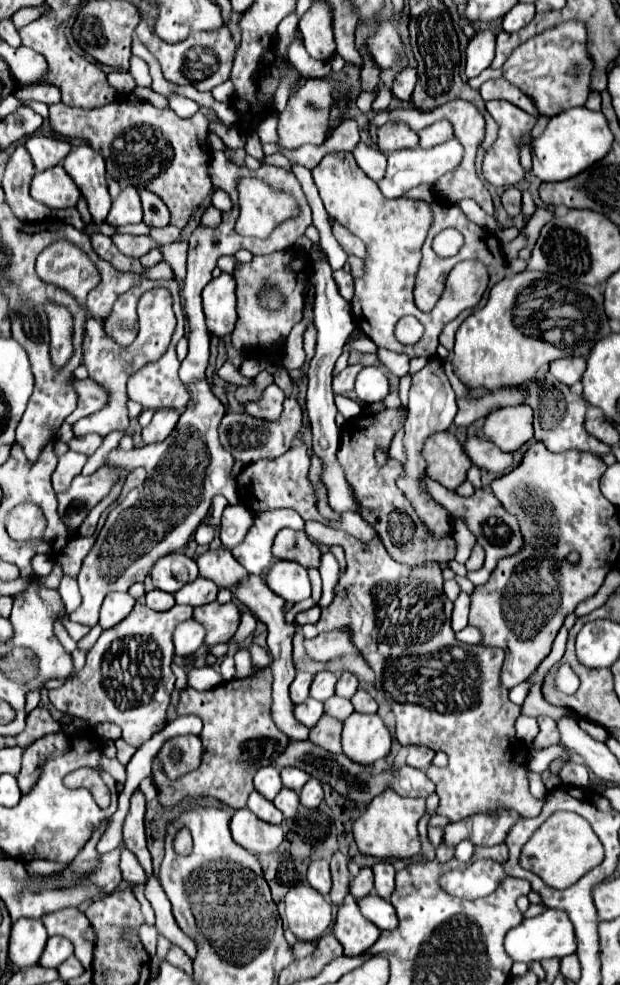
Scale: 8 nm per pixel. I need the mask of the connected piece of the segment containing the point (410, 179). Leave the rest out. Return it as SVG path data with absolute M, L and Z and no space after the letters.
M453 138L445 144L433 146L429 150L423 148L415 148L415 150L395 150L391 154L387 154L387 170L383 180L379 180L379 190L385 198L401 198L407 190L419 186L419 184L427 184L433 186L445 172L453 170L459 166L463 158L463 146Z

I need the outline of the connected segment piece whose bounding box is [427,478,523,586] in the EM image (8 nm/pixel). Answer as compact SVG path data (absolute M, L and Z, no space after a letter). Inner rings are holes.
M427 478L427 486L429 486L431 496L433 496L437 502L441 502L455 518L461 518L461 520L467 524L467 528L475 534L477 542L483 546L483 550L485 550L485 554L487 554L483 568L477 570L477 572L467 572L467 578L469 578L475 586L483 586L483 584L489 580L489 574L493 572L493 568L495 568L495 564L497 564L499 558L511 556L511 554L515 554L515 552L521 550L523 538L521 538L519 524L517 524L515 516L511 516L491 492L477 490L473 496L463 498L463 496L457 496L455 492L443 488L439 482L433 482L431 478Z

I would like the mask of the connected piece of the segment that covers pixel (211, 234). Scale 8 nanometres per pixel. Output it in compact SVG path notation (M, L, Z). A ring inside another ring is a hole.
M213 152L213 160L211 160L211 166L209 166L209 174L211 174L211 180L213 180L213 186L215 188L221 188L225 190L231 200L233 200L233 210L231 212L225 212L223 214L223 222L215 228L205 228L205 226L197 226L193 230L193 234L189 236L189 256L187 256L187 278L185 278L185 286L183 286L183 308L185 308L185 314L189 318L189 354L187 358L181 362L181 368L179 368L179 378L183 382L183 386L187 388L191 400L187 404L187 410L181 414L177 426L173 428L173 432L163 440L163 442L157 442L157 444L149 444L149 446L143 446L143 448L133 448L129 452L121 452L121 450L113 450L109 454L109 464L113 466L121 466L123 474L129 472L131 468L145 468L147 470L147 486L143 484L143 488L135 488L127 494L127 498L117 504L109 516L107 516L107 522L105 526L101 528L95 544L93 544L93 552L87 554L87 558L83 560L83 566L81 566L81 572L77 576L77 582L79 582L79 590L81 590L81 596L83 596L83 602L81 606L69 614L69 620L71 622L79 622L79 624L85 624L89 628L93 628L99 620L99 608L101 608L101 602L103 598L109 594L109 592L127 592L131 584L135 582L143 582L145 576L149 574L151 566L155 564L155 560L159 560L161 556L165 554L171 554L179 548L183 548L187 544L187 540L191 538L191 534L195 532L195 528L205 520L207 512L209 512L209 506L211 506L211 500L213 496L221 494L229 500L229 504L239 504L239 492L237 492L237 484L235 480L231 478L231 468L233 468L233 456L229 452L225 452L225 448L219 444L219 422L221 418L225 416L225 408L223 404L213 396L211 388L209 388L209 382L207 382L207 376L205 376L205 370L207 370L207 360L209 360L209 336L207 336L207 326L205 326L205 314L203 314L203 308L201 308L201 290L205 288L205 284L211 280L211 272L213 268L217 266L217 260L225 254L235 254L237 250L247 249L252 254L271 254L271 252L277 252L277 250L287 250L295 244L295 240L299 236L305 234L305 228L311 224L311 208L305 200L305 194L301 190L301 184L297 182L297 178L291 174L291 172L285 172L277 166L263 166L263 172L251 172L249 168L239 168L235 166L233 162L227 160L225 152ZM241 176L271 176L271 186L273 188L279 188L283 192L291 192L291 196L295 196L295 200L299 200L299 216L295 216L295 220L285 220L279 228L275 228L275 232L266 239L252 238L245 236L239 236L235 232L235 220L239 218L239 204L237 204L237 188L235 184L239 182ZM149 494L153 496L153 516L149 516Z

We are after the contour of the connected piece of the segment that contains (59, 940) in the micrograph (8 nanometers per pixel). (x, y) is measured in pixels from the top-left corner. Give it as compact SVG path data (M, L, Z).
M51 936L47 940L47 946L45 946L43 954L41 954L39 964L47 966L47 968L57 968L71 954L73 954L73 944L67 938L63 938L63 936Z

